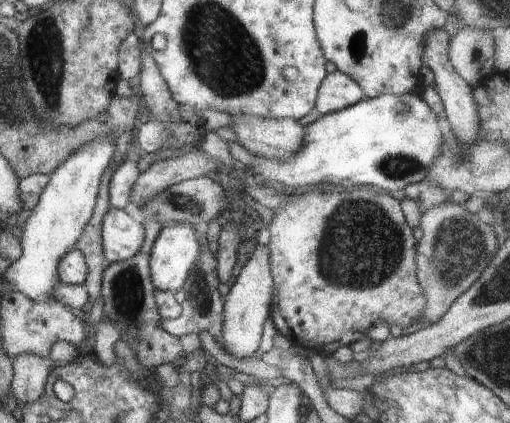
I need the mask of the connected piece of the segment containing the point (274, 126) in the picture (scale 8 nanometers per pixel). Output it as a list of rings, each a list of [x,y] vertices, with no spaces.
[[[232,116],[231,130],[240,146],[252,156],[287,160],[305,140],[306,126],[290,119],[257,118],[257,116]]]

